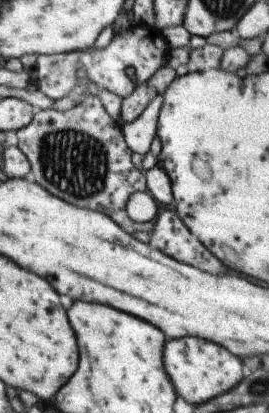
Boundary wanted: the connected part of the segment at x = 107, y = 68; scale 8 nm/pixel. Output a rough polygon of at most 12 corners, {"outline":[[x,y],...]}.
{"outline":[[132,22],[106,47],[37,56],[52,100],[78,75],[124,98],[163,65],[157,28]]}

